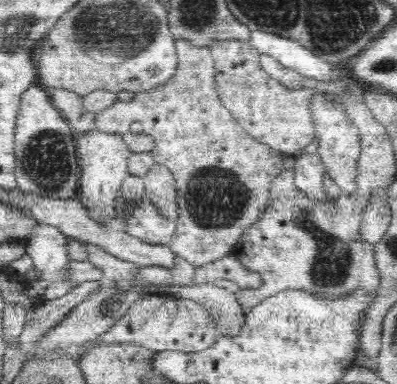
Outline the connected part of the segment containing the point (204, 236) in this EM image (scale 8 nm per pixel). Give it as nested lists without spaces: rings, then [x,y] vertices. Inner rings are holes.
[[[182,39],[176,40],[174,45],[178,67],[168,81],[156,89],[136,94],[128,103],[118,101],[98,112],[95,124],[100,131],[123,135],[129,132],[130,123],[139,121],[143,132],[156,140],[156,147],[151,151],[155,163],[166,166],[176,182],[178,219],[175,220],[176,233],[168,245],[177,257],[196,268],[230,254],[244,235],[243,231],[261,218],[269,201],[271,181],[285,169],[285,155],[248,135],[230,111],[223,107],[216,95],[215,69],[208,47],[195,46]]]

